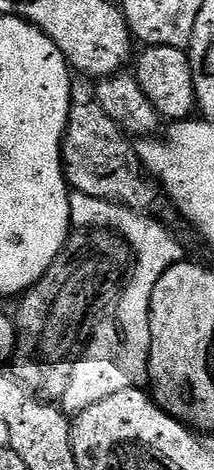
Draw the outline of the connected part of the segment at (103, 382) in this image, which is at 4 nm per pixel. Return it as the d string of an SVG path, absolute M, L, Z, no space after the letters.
M78 191L70 194L69 204L74 221L78 224L80 222L90 223L88 225L90 228L108 229L120 235L133 248L135 260L131 278L115 304L117 327L105 327L101 335L92 336L87 347L88 354L83 359L85 375L74 374L65 394L64 410L69 413L80 413L103 401L108 395L114 395L129 387L137 387L143 381L146 382L149 373L149 346L151 345L151 325L149 324L151 297L159 277L163 277L165 270L178 262L182 255L176 237L163 224L149 219L153 217L148 214L132 211L129 207L123 207L119 203L108 203L99 197L87 197Z

